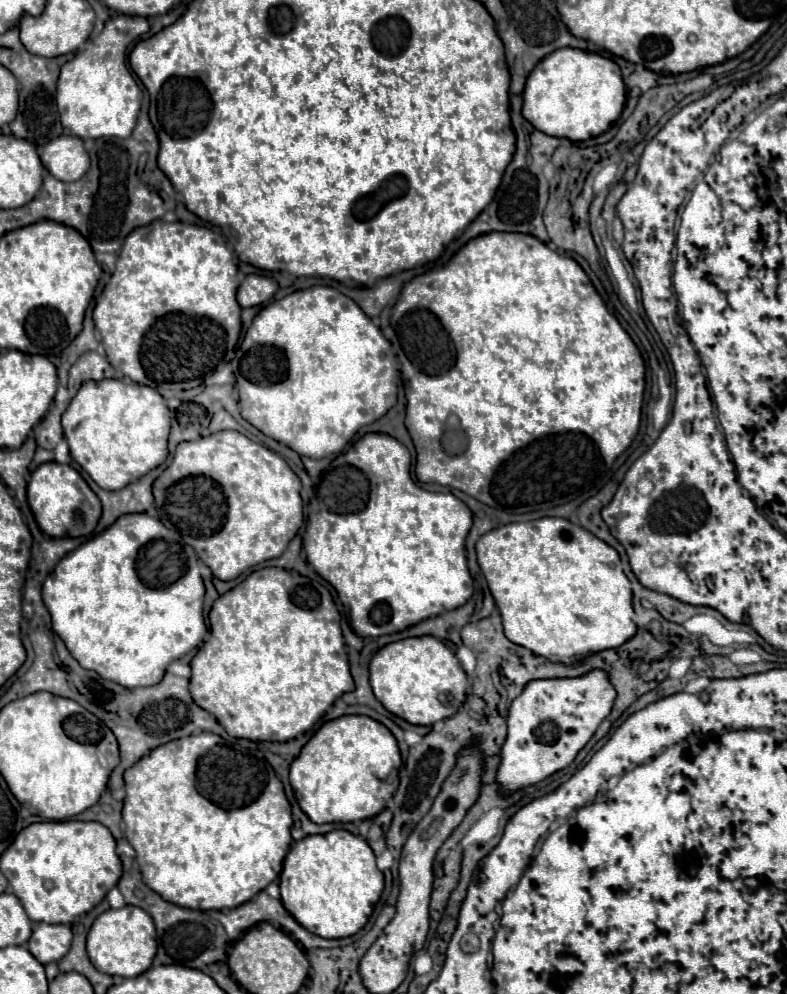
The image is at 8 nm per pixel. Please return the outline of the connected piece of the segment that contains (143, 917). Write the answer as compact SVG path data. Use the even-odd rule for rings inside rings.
M124 906L118 910L110 908L102 912L94 920L88 932L88 940L86 940L86 950L92 964L104 974L122 976L122 978L132 978L146 972L156 954L156 946L158 944L156 944L154 922L150 914L138 906Z

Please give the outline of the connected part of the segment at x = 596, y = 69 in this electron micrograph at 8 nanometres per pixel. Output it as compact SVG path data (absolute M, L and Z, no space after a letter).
M560 48L530 72L524 90L524 118L540 132L572 142L584 142L610 128L626 102L626 88L616 62L600 54Z

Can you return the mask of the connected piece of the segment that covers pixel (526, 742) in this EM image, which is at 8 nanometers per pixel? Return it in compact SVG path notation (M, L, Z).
M596 668L596 672L588 672L578 678L564 678L564 680L532 680L528 688L512 702L508 712L508 738L502 746L502 764L498 768L498 782L502 784L504 792L514 792L522 786L536 784L550 774L566 768L576 754L584 748L584 744L592 738L598 724L610 714L612 704L616 698L616 690L608 684L608 676Z

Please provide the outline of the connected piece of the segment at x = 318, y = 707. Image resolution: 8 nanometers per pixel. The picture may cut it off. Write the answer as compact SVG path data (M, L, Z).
M284 568L254 570L244 582L212 604L208 618L210 638L190 662L190 692L196 704L216 716L234 738L270 742L292 740L308 732L336 698L354 690L340 630L340 612L322 584L298 572Z

